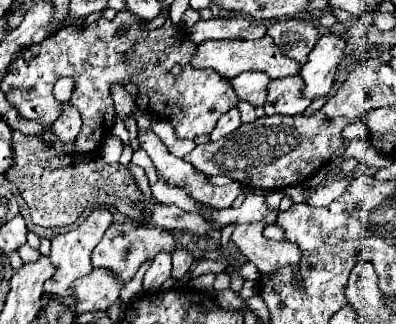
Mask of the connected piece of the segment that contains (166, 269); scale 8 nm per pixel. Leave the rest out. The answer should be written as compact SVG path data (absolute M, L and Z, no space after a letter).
M160 253L154 257L150 269L144 275L144 289L160 289L166 279L172 277L172 263L170 263L170 253Z

